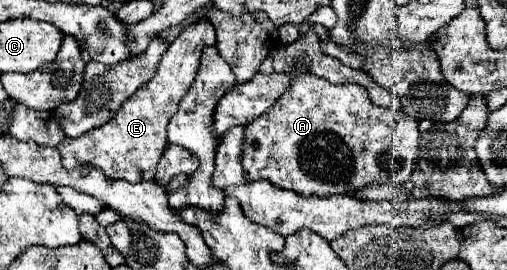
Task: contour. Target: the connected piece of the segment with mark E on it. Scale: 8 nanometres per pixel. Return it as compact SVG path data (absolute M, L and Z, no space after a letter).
M198 18L196 22L188 24L184 32L164 52L156 76L148 84L144 84L132 98L128 98L110 122L78 138L66 138L64 144L60 144L58 152L62 156L64 168L94 166L100 168L108 180L126 180L130 184L154 180L156 166L168 146L166 126L170 118L178 112L180 100L196 78L202 50L206 46L212 46L214 42L216 30L208 22L208 18Z

